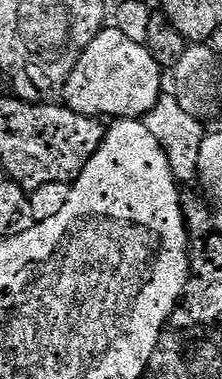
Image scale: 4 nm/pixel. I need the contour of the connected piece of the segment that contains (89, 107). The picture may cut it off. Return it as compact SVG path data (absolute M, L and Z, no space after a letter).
M108 25L90 41L83 51L82 62L75 66L72 78L75 95L67 99L66 105L88 118L136 121L145 118L161 102L162 76L163 68L144 44L127 37L115 25Z

